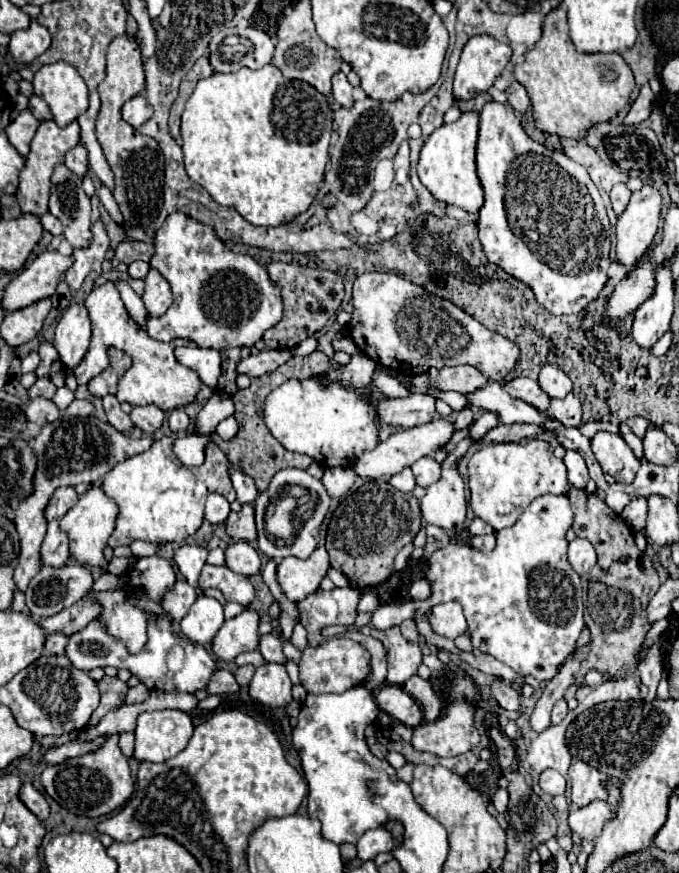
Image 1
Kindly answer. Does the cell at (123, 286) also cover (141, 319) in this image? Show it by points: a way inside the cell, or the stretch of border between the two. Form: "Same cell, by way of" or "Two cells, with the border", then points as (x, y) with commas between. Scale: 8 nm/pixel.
Same cell, by way of (133, 303)

